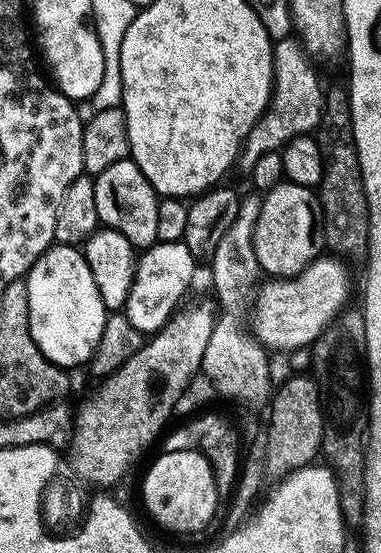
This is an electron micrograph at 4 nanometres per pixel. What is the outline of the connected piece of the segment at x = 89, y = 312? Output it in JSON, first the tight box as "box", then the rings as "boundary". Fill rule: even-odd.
{"box":[26,244,109,371],"boundary":[[[52,244],[33,263],[26,275],[29,293],[29,331],[34,343],[49,361],[68,371],[74,365],[86,366],[91,352],[105,331],[109,311],[101,303],[101,291],[93,283],[93,271],[84,257],[82,248],[73,245]]]}

